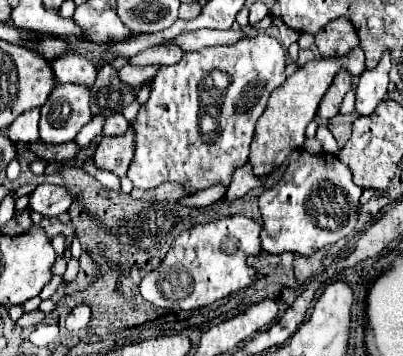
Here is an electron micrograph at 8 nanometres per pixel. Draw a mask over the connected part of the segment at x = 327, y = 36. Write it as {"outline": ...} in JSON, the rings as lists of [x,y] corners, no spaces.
{"outline":[[[339,18],[329,22],[315,36],[315,44],[323,58],[339,58],[339,56],[347,56],[359,44],[359,38],[353,24],[349,20]]]}

